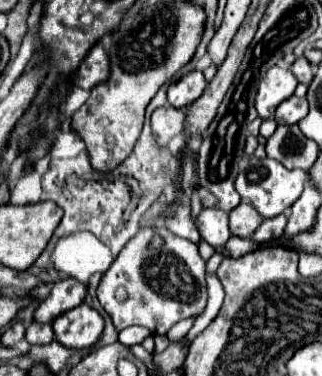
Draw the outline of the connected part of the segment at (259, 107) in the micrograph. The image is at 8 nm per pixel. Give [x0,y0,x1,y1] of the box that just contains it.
[256,67,298,119]

